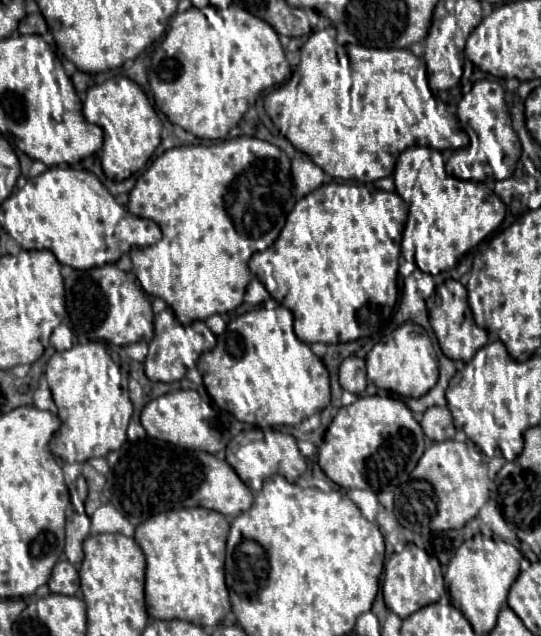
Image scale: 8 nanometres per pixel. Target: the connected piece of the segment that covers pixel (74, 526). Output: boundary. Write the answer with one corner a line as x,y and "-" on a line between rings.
73,508
67,510
67,540
65,540
65,556
71,564
79,564
83,560
83,540
89,536
89,518
87,514
77,514

